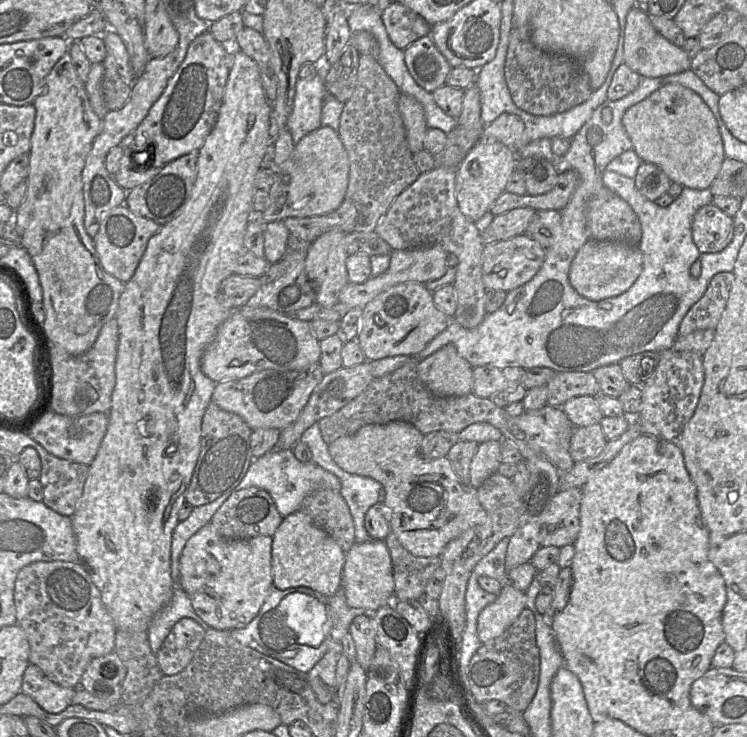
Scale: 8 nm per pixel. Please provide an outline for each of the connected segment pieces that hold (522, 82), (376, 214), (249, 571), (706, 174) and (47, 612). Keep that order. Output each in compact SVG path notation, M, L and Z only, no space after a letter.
M512 28L504 67L505 80L514 104L536 116L551 116L586 101L593 90L588 74L577 60L537 48L526 32Z
M360 54L356 87L344 103L338 134L350 163L349 182L341 205L334 211L309 217L287 217L282 221L290 233L312 243L329 231L344 233L372 232L395 198L421 174L409 149L406 132L398 109L400 90L378 60Z
M211 523L204 525L188 539L179 560L180 587L190 598L195 613L209 627L216 630L243 628L256 617L273 585L272 542L271 536L228 540L222 538Z
M677 83L662 85L647 98L628 108L622 117L622 124L632 141L633 150L642 162L657 165L671 182L683 187L697 190L710 188L726 158L713 113L696 92Z
M37 561L23 567L16 578L14 604L17 625L25 632L30 645L29 661L51 681L69 688L79 688L81 677L89 663L114 651L116 627L105 608L98 588L79 563Z

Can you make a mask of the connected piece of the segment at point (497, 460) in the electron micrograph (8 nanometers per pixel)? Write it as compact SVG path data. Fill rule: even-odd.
M487 441L480 443L470 464L469 485L475 489L492 474L497 473L501 464L501 442Z

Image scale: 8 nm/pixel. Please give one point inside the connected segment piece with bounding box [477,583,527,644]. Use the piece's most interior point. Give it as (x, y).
(494, 619)

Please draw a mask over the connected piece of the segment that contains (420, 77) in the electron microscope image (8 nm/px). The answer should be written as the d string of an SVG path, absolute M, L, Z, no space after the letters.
M430 34L418 38L406 47L404 57L410 75L425 90L433 92L446 84L452 67Z

